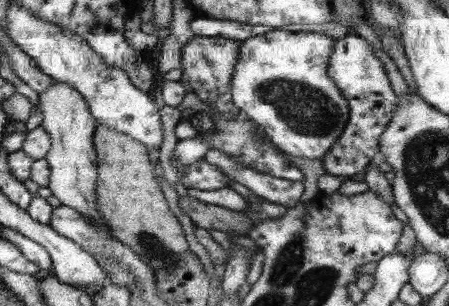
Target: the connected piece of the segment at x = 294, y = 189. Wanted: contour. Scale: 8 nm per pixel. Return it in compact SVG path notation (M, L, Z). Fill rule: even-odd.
M211 147L204 158L208 163L217 165L229 181L245 185L250 192L263 197L270 203L277 203L286 208L294 207L300 202L300 197L304 193L302 182L260 173L233 160L219 149Z

